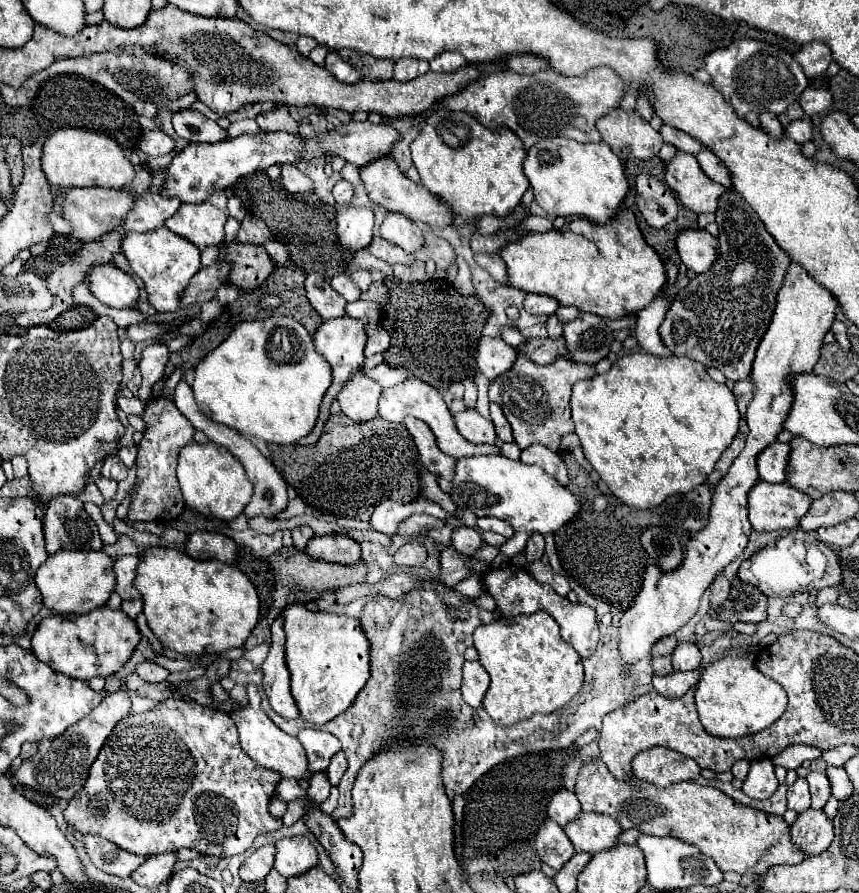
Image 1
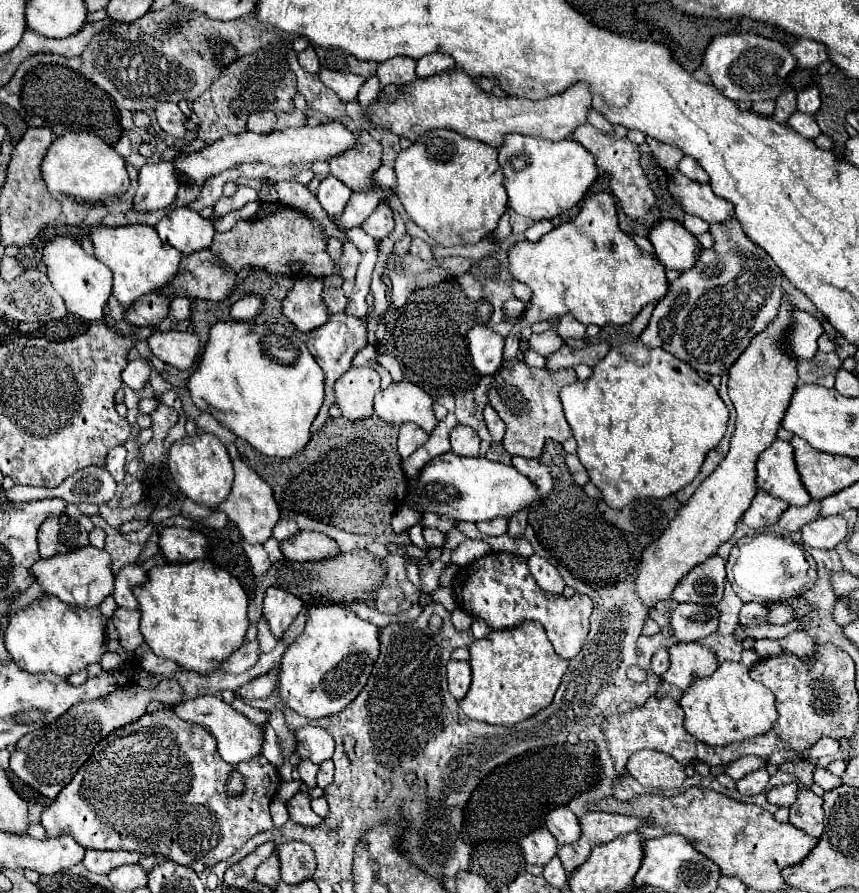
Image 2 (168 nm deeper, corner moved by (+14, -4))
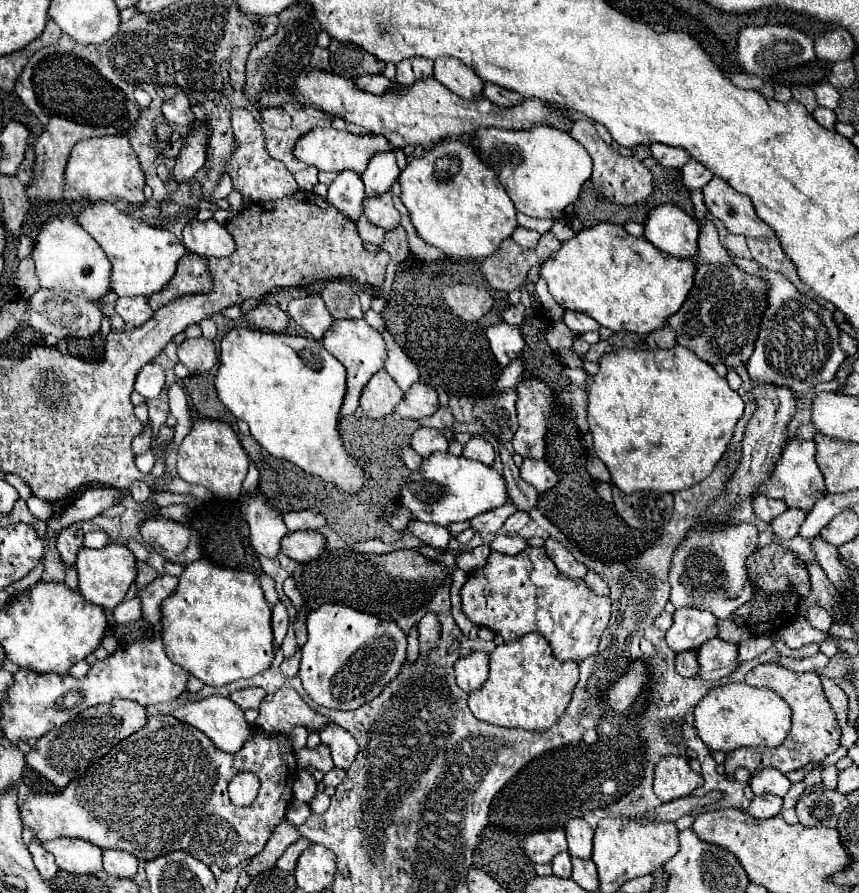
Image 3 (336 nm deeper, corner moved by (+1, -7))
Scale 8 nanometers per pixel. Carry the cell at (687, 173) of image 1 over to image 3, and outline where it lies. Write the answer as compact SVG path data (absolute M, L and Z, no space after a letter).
M715 176L703 188L703 200L707 210L715 218L719 218L731 234L743 234L753 238L773 238L773 232L769 232L769 226L765 226L757 218L749 196L739 194L719 176Z

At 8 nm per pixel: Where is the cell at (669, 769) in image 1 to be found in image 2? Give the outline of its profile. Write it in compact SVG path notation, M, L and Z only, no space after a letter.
M660 751L632 753L626 769L636 781L652 789L674 789L686 779L684 767L674 757Z

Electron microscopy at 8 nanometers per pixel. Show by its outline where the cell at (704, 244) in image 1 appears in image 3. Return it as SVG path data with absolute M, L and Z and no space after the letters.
M673 204L657 206L645 222L645 238L661 252L679 260L693 260L699 254L697 236L697 222Z

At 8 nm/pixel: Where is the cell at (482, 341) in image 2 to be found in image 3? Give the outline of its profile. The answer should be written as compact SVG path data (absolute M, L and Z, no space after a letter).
M499 322L487 328L487 340L491 344L491 352L501 368L505 368L513 358L523 350L523 336L519 326L511 326L507 322Z

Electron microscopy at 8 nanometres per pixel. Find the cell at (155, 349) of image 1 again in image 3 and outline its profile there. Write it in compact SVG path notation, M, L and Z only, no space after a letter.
M149 362L145 364L139 374L137 374L137 380L135 380L135 390L147 400L147 398L157 398L159 392L163 390L165 386L165 372L159 364L155 362Z

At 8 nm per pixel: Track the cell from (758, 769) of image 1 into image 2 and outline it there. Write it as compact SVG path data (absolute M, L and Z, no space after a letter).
M762 767L762 769L756 769L756 771L746 773L740 781L736 781L736 787L738 787L738 791L742 795L756 795L756 793L764 793L768 781L770 781L770 775Z

